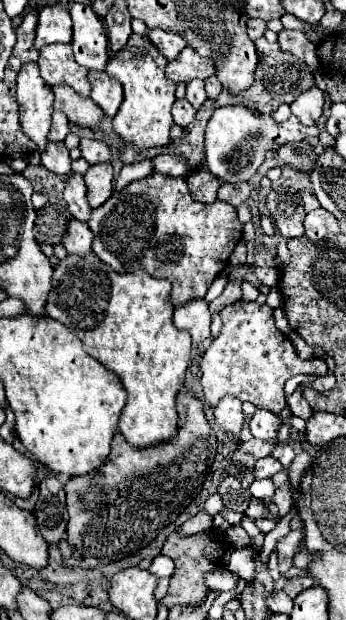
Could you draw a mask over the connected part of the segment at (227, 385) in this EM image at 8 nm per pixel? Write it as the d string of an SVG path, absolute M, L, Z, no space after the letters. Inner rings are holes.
M236 301L228 307L224 307L220 311L222 317L222 333L218 339L212 341L212 345L206 349L204 359L200 363L200 383L204 389L204 397L208 401L210 407L216 407L218 401L224 395L232 395L240 401L250 401L256 407L264 407L270 409L274 413L280 413L284 409L284 383L294 377L294 375L326 375L328 367L322 359L312 359L312 361L304 361L300 359L296 347L292 345L292 341L274 325L274 317L272 317L272 307L270 305L258 305L256 301Z

